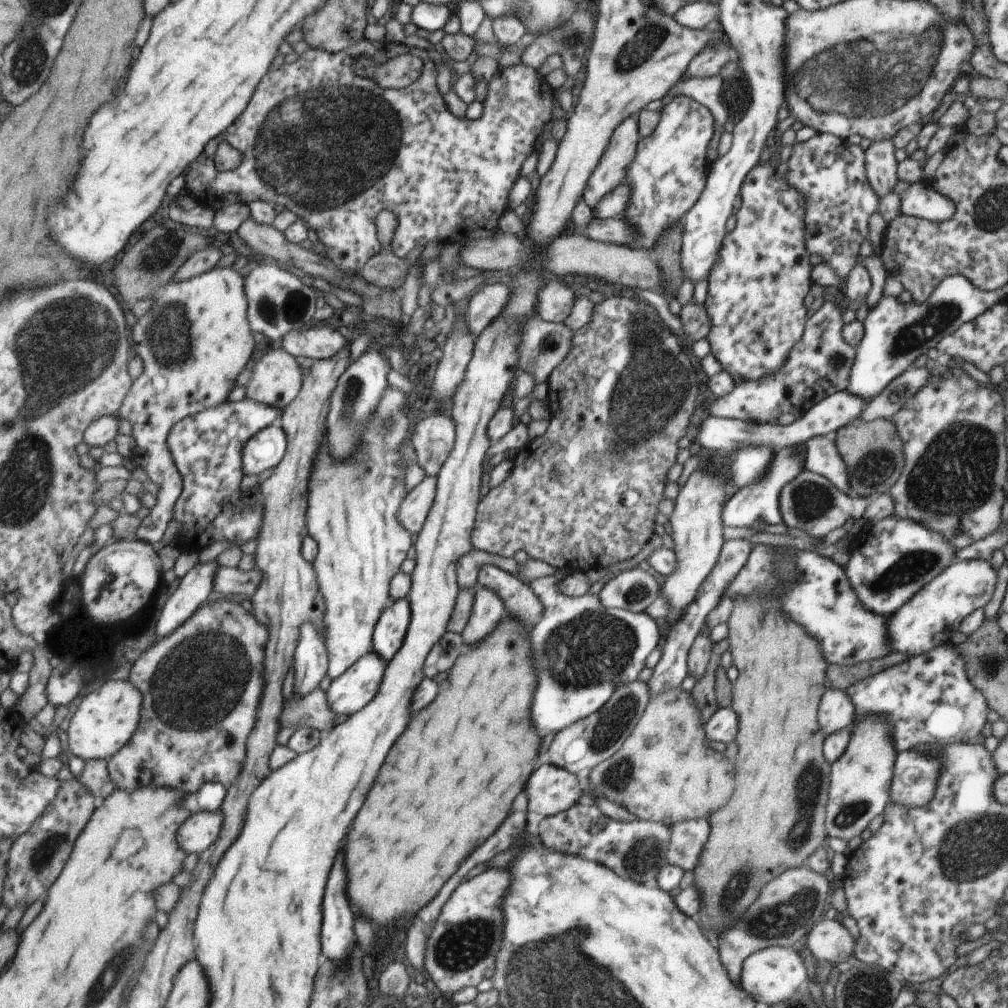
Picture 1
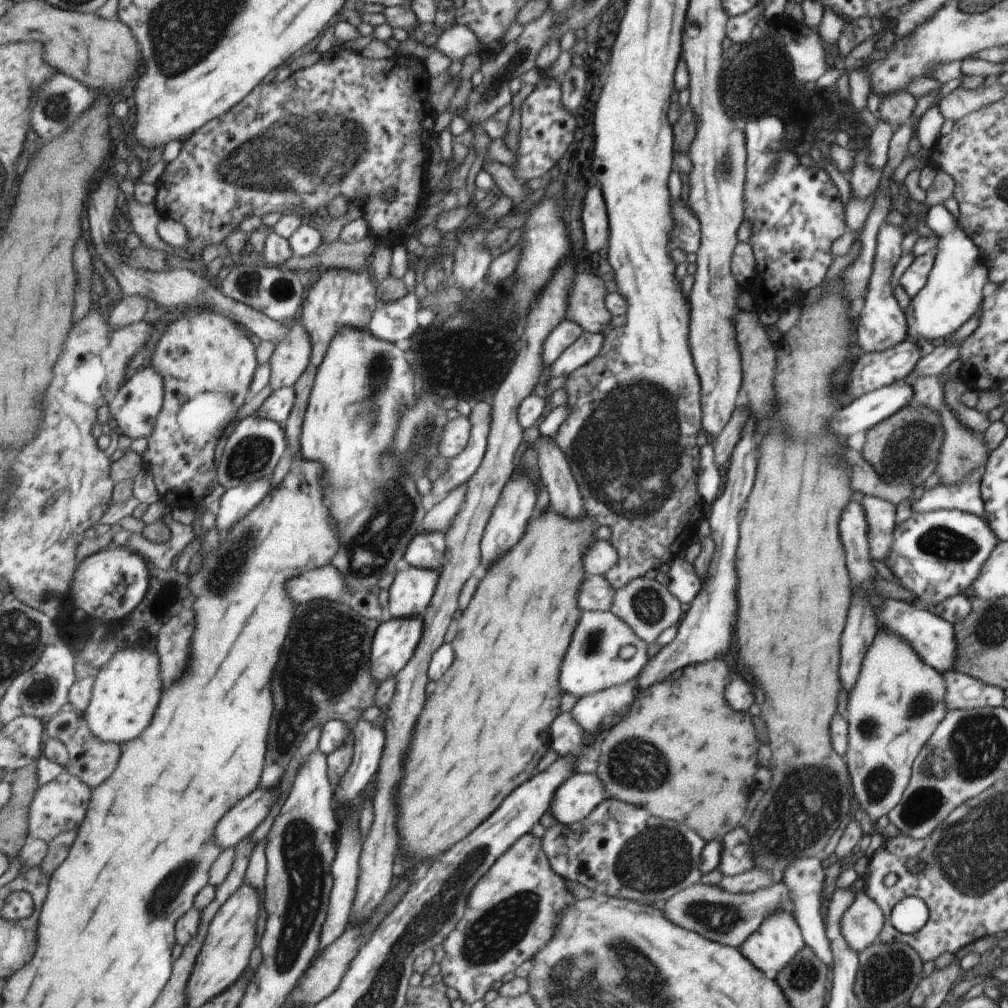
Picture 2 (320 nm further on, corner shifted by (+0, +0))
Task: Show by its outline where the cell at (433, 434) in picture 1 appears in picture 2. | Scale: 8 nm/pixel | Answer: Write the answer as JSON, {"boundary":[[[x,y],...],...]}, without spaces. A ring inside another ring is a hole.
{"boundary":[[[457,416],[445,424],[444,431],[437,444],[437,456],[453,459],[464,451],[471,439],[471,422],[467,417]]]}

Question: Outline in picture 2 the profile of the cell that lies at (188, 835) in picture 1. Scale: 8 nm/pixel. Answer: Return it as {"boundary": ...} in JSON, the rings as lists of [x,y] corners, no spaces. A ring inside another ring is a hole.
{"boundary":[[[260,787],[241,800],[237,808],[233,808],[233,812],[229,812],[225,820],[221,820],[221,824],[217,826],[217,844],[221,846],[221,850],[237,846],[241,840],[245,840],[269,816],[279,796],[279,788],[267,792]]]}

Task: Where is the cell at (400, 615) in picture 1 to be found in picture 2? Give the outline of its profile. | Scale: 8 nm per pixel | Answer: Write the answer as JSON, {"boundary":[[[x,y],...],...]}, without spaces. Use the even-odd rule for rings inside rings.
{"boundary":[[[433,568],[397,570],[388,589],[387,607],[391,619],[420,618],[435,595],[439,572]]]}

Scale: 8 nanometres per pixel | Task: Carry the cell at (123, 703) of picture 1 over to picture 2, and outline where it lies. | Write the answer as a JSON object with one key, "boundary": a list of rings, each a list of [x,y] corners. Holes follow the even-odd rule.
{"boundary":[[[155,647],[118,649],[112,659],[95,676],[93,699],[84,715],[93,734],[103,742],[119,744],[137,738],[151,724],[161,702],[160,656]]]}

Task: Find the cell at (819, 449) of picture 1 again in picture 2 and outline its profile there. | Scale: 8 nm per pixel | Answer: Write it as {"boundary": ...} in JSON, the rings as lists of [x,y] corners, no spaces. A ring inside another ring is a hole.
{"boundary":[[[870,495],[861,498],[859,506],[865,514],[867,526],[867,548],[874,560],[885,560],[891,550],[891,532],[894,526],[895,507],[893,504]]]}

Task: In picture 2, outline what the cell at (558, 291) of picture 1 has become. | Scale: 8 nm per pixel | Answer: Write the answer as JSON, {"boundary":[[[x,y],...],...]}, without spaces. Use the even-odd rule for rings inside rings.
{"boundary":[[[577,274],[576,280],[573,280],[565,320],[571,320],[585,333],[606,334],[609,331],[607,322],[612,316],[603,306],[603,298],[608,294],[603,283],[591,274]]]}

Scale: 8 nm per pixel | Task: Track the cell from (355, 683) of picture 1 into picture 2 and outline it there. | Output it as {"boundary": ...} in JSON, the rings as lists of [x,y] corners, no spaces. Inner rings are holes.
{"boundary":[[[420,618],[385,620],[377,626],[369,652],[369,676],[377,683],[394,678],[415,654],[415,644],[423,635],[424,622]]]}

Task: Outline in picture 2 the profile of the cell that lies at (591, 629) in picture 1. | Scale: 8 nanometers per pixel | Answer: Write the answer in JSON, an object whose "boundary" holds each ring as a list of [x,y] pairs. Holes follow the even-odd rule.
{"boundary":[[[609,611],[585,612],[585,616],[581,616],[581,624],[577,624],[577,636],[573,636],[573,644],[569,644],[569,656],[565,656],[565,664],[561,664],[561,688],[580,699],[625,684],[646,666],[645,650],[645,641],[637,637],[619,617]]]}

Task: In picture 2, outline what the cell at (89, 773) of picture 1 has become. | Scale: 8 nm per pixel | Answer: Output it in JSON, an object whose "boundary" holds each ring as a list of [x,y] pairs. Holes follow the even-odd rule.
{"boundary":[[[76,710],[59,712],[51,721],[46,722],[45,734],[62,741],[69,756],[66,771],[83,780],[93,790],[97,789],[97,786],[101,786],[107,778],[111,778],[111,774],[115,772],[117,762],[121,758],[121,746],[115,742],[99,740],[89,728],[84,715]]]}

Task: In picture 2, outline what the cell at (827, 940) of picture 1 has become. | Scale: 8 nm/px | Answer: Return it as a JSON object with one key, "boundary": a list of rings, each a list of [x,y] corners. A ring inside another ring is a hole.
{"boundary":[[[861,890],[840,921],[841,938],[853,952],[859,954],[876,940],[883,922],[881,910]]]}

